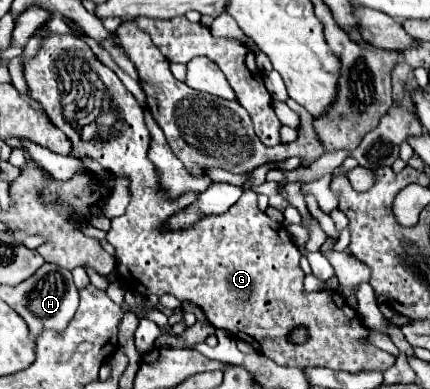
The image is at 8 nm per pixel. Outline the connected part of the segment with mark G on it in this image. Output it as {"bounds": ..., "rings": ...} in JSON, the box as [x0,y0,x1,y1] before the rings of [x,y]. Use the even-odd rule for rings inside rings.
{"bounds":[24,36,396,372],"rings":[[[44,36],[38,54],[24,62],[24,78],[28,84],[28,94],[46,110],[50,120],[68,136],[72,144],[70,152],[72,158],[88,156],[100,162],[100,166],[106,172],[116,176],[126,176],[130,180],[132,200],[126,212],[120,218],[114,218],[114,224],[106,236],[106,240],[116,250],[118,274],[122,278],[122,284],[130,292],[138,292],[140,296],[172,294],[180,302],[194,304],[206,314],[208,322],[214,328],[228,330],[228,334],[248,342],[250,346],[254,346],[256,352],[272,358],[280,366],[296,366],[296,368],[324,366],[330,370],[344,370],[344,372],[356,372],[356,370],[384,372],[394,364],[396,358],[392,354],[364,342],[368,338],[368,330],[364,328],[356,310],[352,310],[346,304],[340,292],[322,290],[320,296],[304,294],[302,290],[304,272],[300,268],[300,252],[292,242],[288,230],[282,224],[270,220],[264,212],[260,212],[258,196],[252,190],[246,190],[242,198],[224,214],[204,216],[192,228],[186,230],[174,230],[174,232],[162,230],[162,224],[174,214],[184,212],[192,202],[198,200],[198,194],[190,192],[176,200],[164,194],[158,170],[148,160],[150,132],[144,124],[144,110],[136,102],[136,98],[124,88],[120,78],[110,68],[106,68],[92,54],[92,50],[76,50],[74,38]],[[298,326],[304,326],[308,332],[304,344],[292,344],[288,340],[288,334]]]}

